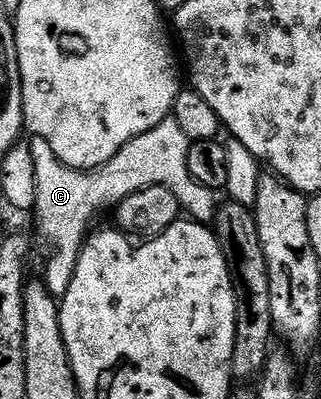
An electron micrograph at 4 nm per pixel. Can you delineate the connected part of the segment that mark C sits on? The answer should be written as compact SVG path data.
M170 115L162 118L153 129L139 133L130 139L106 163L94 169L75 169L58 159L50 151L50 143L41 137L28 141L30 154L34 161L34 183L36 184L36 203L34 214L40 220L52 250L44 265L42 280L54 298L61 298L74 279L74 267L78 263L80 249L90 232L88 224L99 209L114 207L135 189L145 189L151 185L164 185L174 191L174 199L186 210L189 218L208 223L215 218L218 204L217 190L207 189L190 175L186 167L186 151L189 139Z

